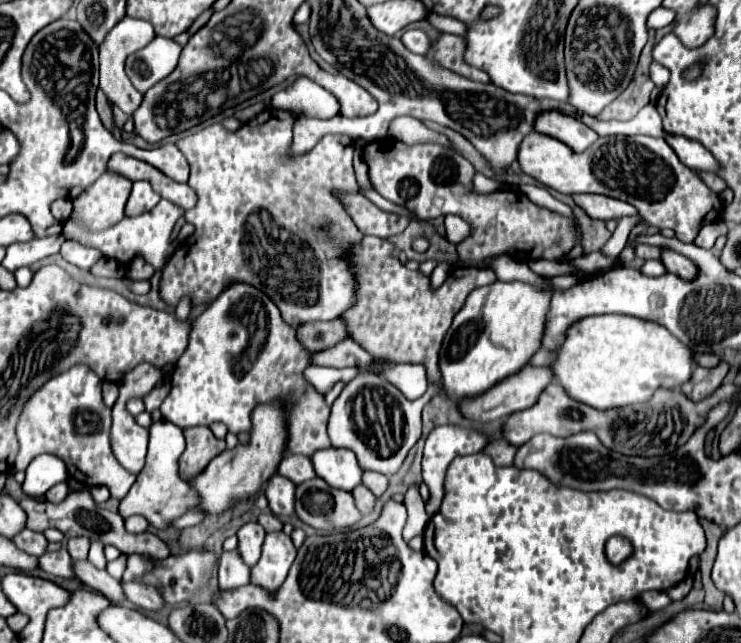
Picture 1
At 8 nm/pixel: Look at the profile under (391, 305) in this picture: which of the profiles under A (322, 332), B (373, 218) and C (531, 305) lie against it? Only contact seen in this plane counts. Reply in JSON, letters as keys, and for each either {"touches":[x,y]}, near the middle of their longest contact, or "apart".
{"A":{"touches":[345,326]},"B":{"touches":[376,236]},"C":{"touches":[451,324]}}

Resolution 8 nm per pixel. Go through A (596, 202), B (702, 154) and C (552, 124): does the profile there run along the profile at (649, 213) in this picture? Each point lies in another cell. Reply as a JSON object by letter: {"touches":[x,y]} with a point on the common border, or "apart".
{"A":{"touches":[609,196]},"B":{"touches":[673,150]},"C":{"touches":[564,142]}}

